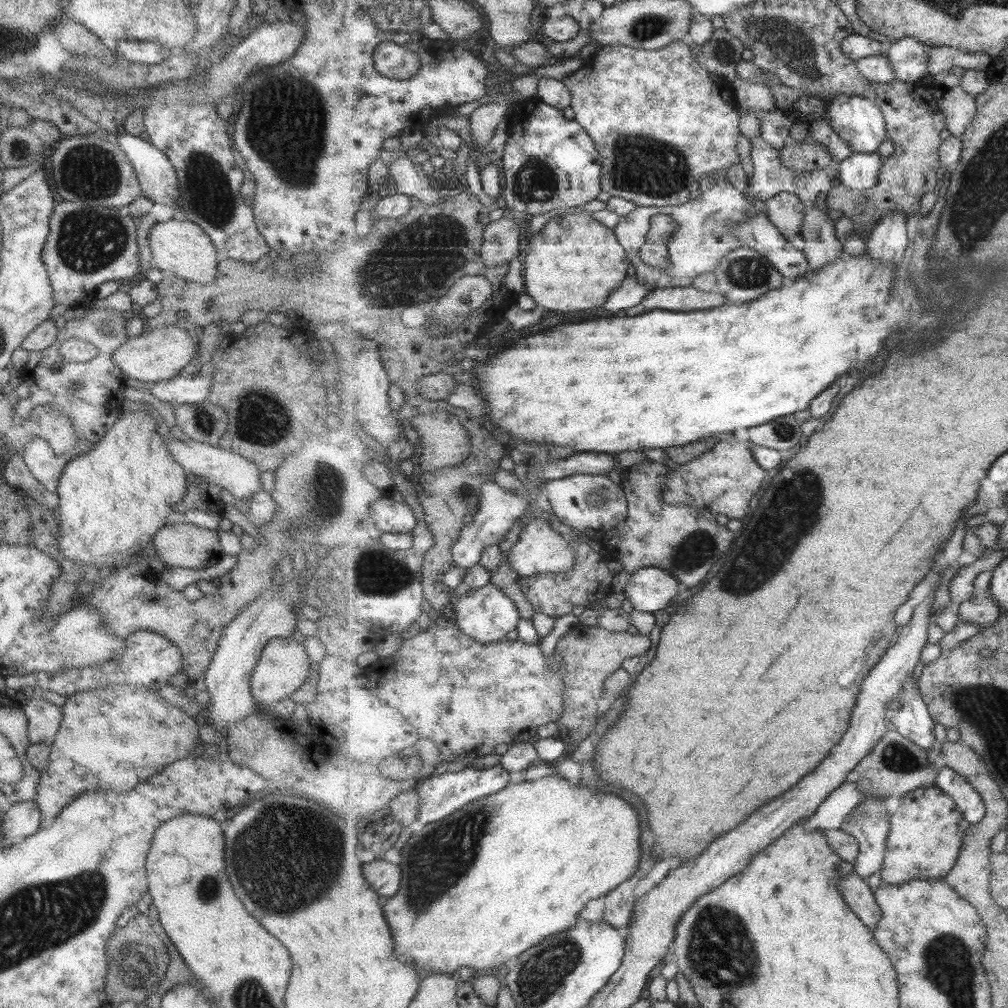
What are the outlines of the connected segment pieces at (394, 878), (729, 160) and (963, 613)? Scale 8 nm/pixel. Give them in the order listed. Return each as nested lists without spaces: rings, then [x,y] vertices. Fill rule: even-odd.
[[[367,860],[365,864],[365,879],[373,889],[377,890],[381,896],[395,896],[401,888],[401,878],[403,878],[403,870],[401,866],[395,866],[391,862],[379,860],[379,862],[371,862]]]
[[[677,40],[671,45],[659,50],[636,49],[623,45],[607,45],[600,47],[592,66],[585,66],[579,72],[575,71],[567,75],[565,84],[573,92],[571,104],[576,122],[585,128],[589,136],[596,142],[597,150],[600,150],[602,158],[602,190],[608,192],[610,196],[621,196],[621,198],[635,202],[638,207],[662,207],[665,210],[673,206],[681,206],[691,200],[693,192],[699,192],[699,180],[703,176],[711,174],[716,176],[724,168],[729,168],[731,164],[740,164],[739,152],[737,152],[737,137],[741,136],[740,121],[744,113],[735,103],[730,103],[723,98],[721,86],[715,82],[717,75],[707,70],[697,59],[693,50],[693,45],[688,40]]]
[[[989,595],[988,598],[973,598],[968,602],[962,603],[957,612],[960,619],[977,623],[981,630],[998,622],[1001,619],[1000,603]]]

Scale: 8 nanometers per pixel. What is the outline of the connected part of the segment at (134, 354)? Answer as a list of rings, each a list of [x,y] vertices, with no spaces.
[[[163,326],[143,332],[128,340],[113,352],[112,362],[120,369],[122,375],[135,379],[146,385],[178,376],[188,367],[198,348],[198,340],[182,330],[179,326]]]

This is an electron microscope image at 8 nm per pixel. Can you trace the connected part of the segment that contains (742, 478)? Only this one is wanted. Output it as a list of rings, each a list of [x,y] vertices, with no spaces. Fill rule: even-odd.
[[[729,437],[721,439],[713,449],[703,453],[689,464],[679,465],[671,471],[669,479],[662,484],[665,504],[685,504],[711,510],[713,514],[724,514],[733,520],[747,516],[753,496],[761,491],[767,472],[757,463],[753,455],[753,444]]]

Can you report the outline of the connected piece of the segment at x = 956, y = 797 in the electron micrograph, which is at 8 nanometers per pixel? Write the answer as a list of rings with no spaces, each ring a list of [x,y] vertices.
[[[946,765],[940,767],[935,780],[935,786],[943,789],[964,812],[965,819],[973,825],[979,824],[986,816],[986,803],[979,790],[964,775]]]

